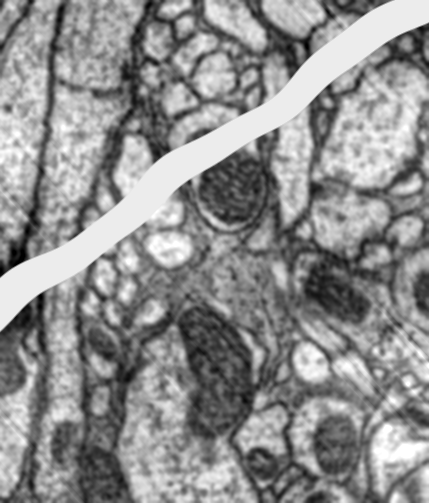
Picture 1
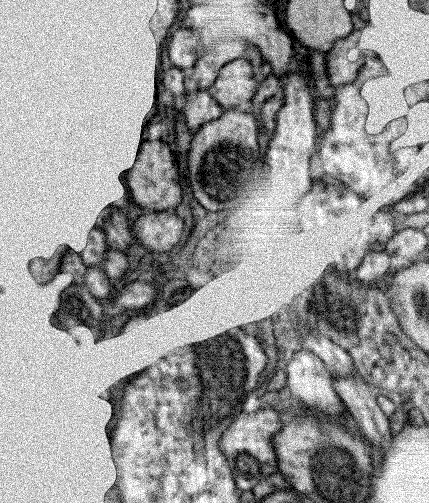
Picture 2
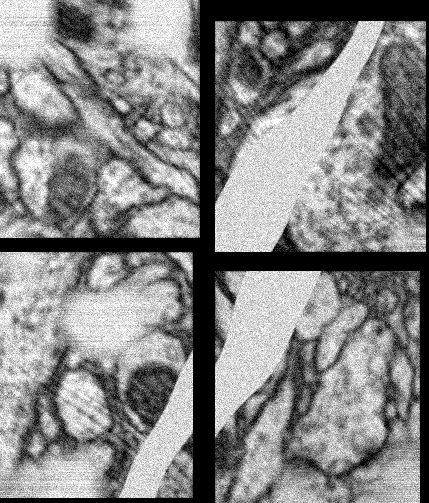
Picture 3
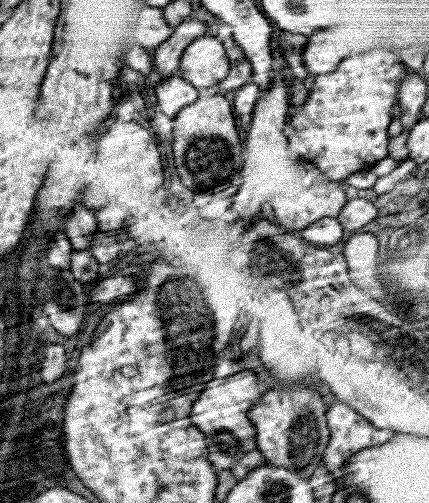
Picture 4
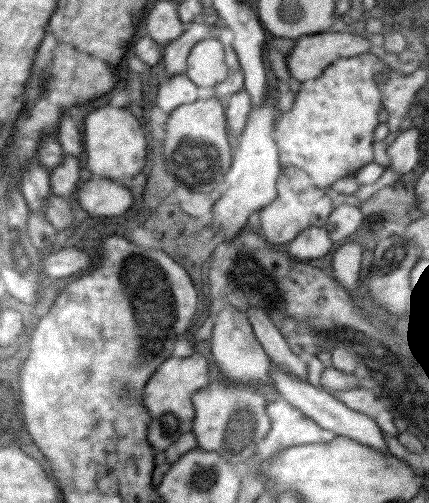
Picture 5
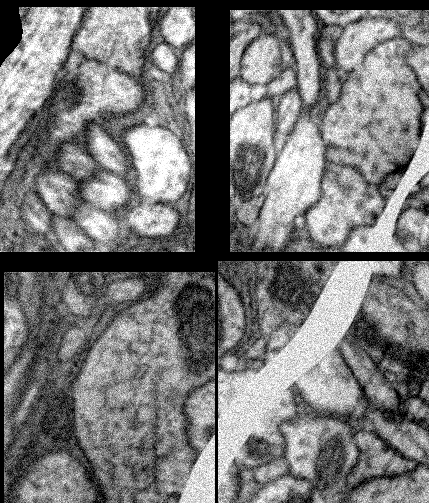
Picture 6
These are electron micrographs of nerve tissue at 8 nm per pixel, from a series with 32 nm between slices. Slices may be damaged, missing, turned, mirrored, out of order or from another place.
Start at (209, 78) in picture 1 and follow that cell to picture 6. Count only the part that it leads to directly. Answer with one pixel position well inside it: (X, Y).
(261, 61)

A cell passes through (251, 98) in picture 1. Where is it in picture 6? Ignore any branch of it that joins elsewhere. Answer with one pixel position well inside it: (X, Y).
(290, 108)

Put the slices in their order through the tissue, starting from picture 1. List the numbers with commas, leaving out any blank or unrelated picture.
1, 2, 3, 4, 5, 6

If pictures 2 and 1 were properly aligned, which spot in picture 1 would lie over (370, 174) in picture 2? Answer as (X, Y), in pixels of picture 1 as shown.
(365, 169)

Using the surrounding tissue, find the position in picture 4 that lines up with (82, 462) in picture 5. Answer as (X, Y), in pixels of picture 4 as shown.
(128, 487)

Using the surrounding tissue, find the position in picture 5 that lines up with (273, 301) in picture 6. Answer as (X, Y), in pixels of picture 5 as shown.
(225, 288)

